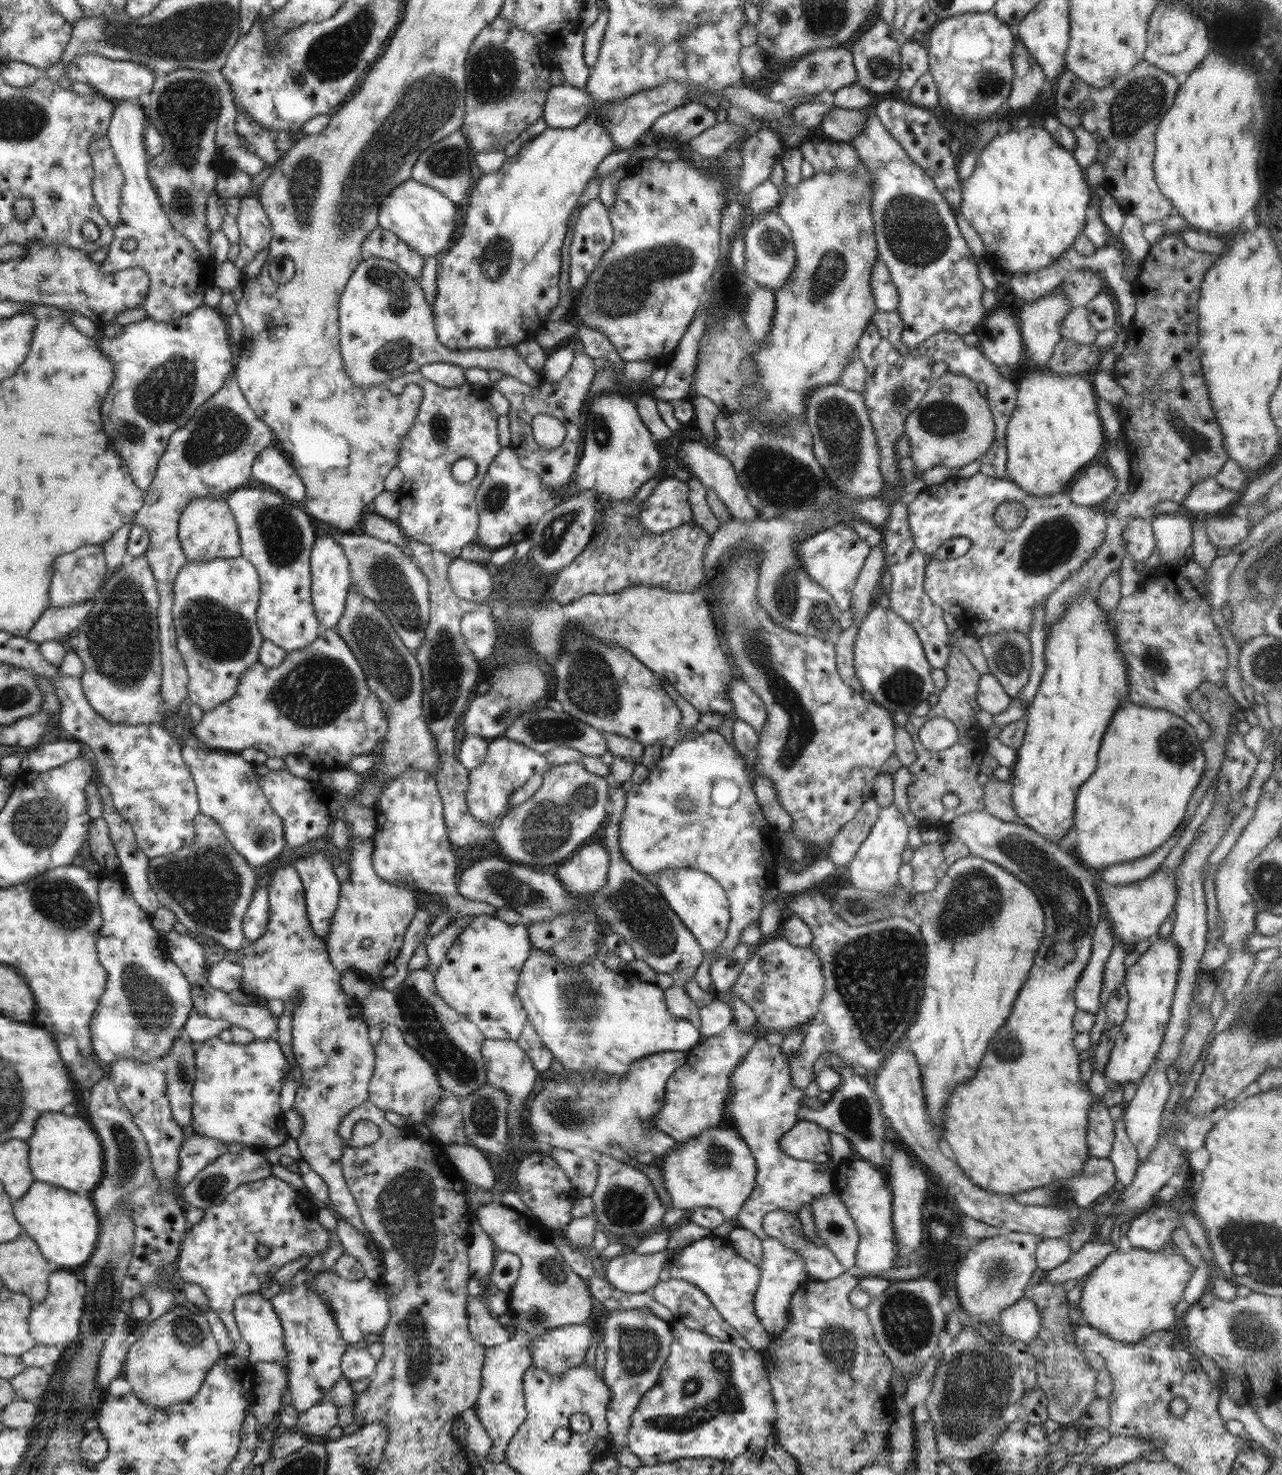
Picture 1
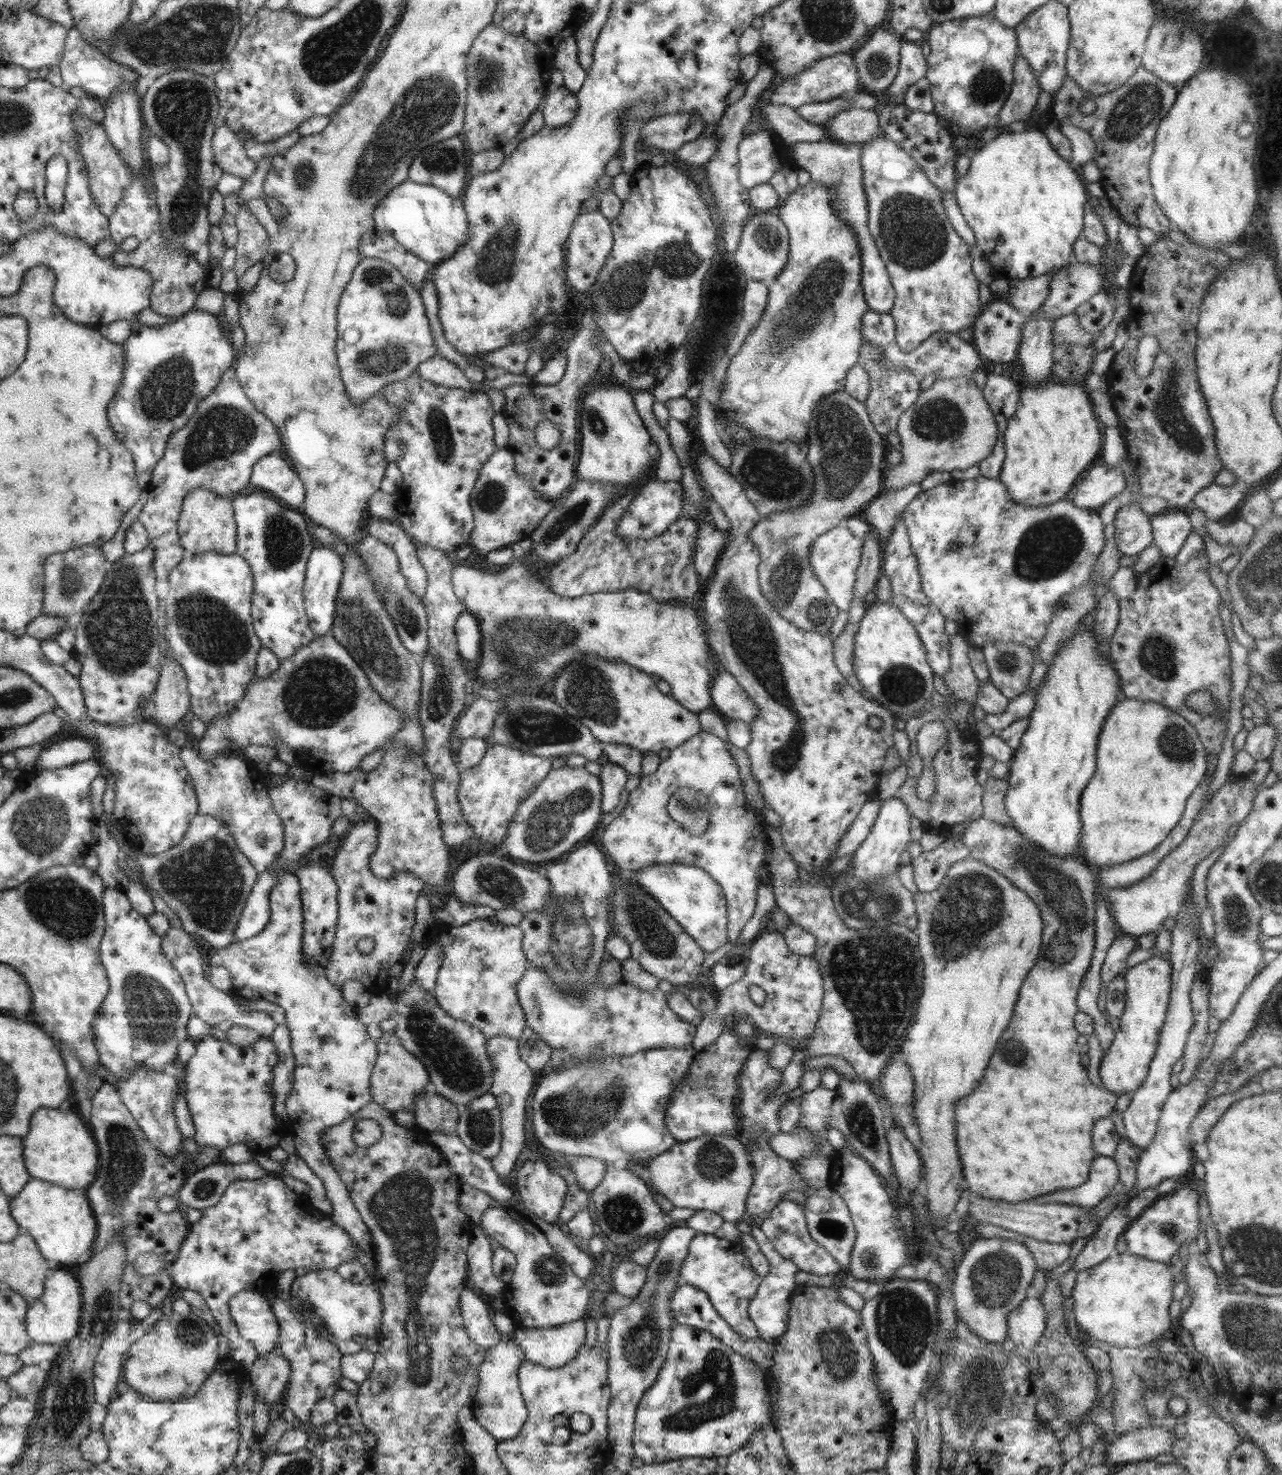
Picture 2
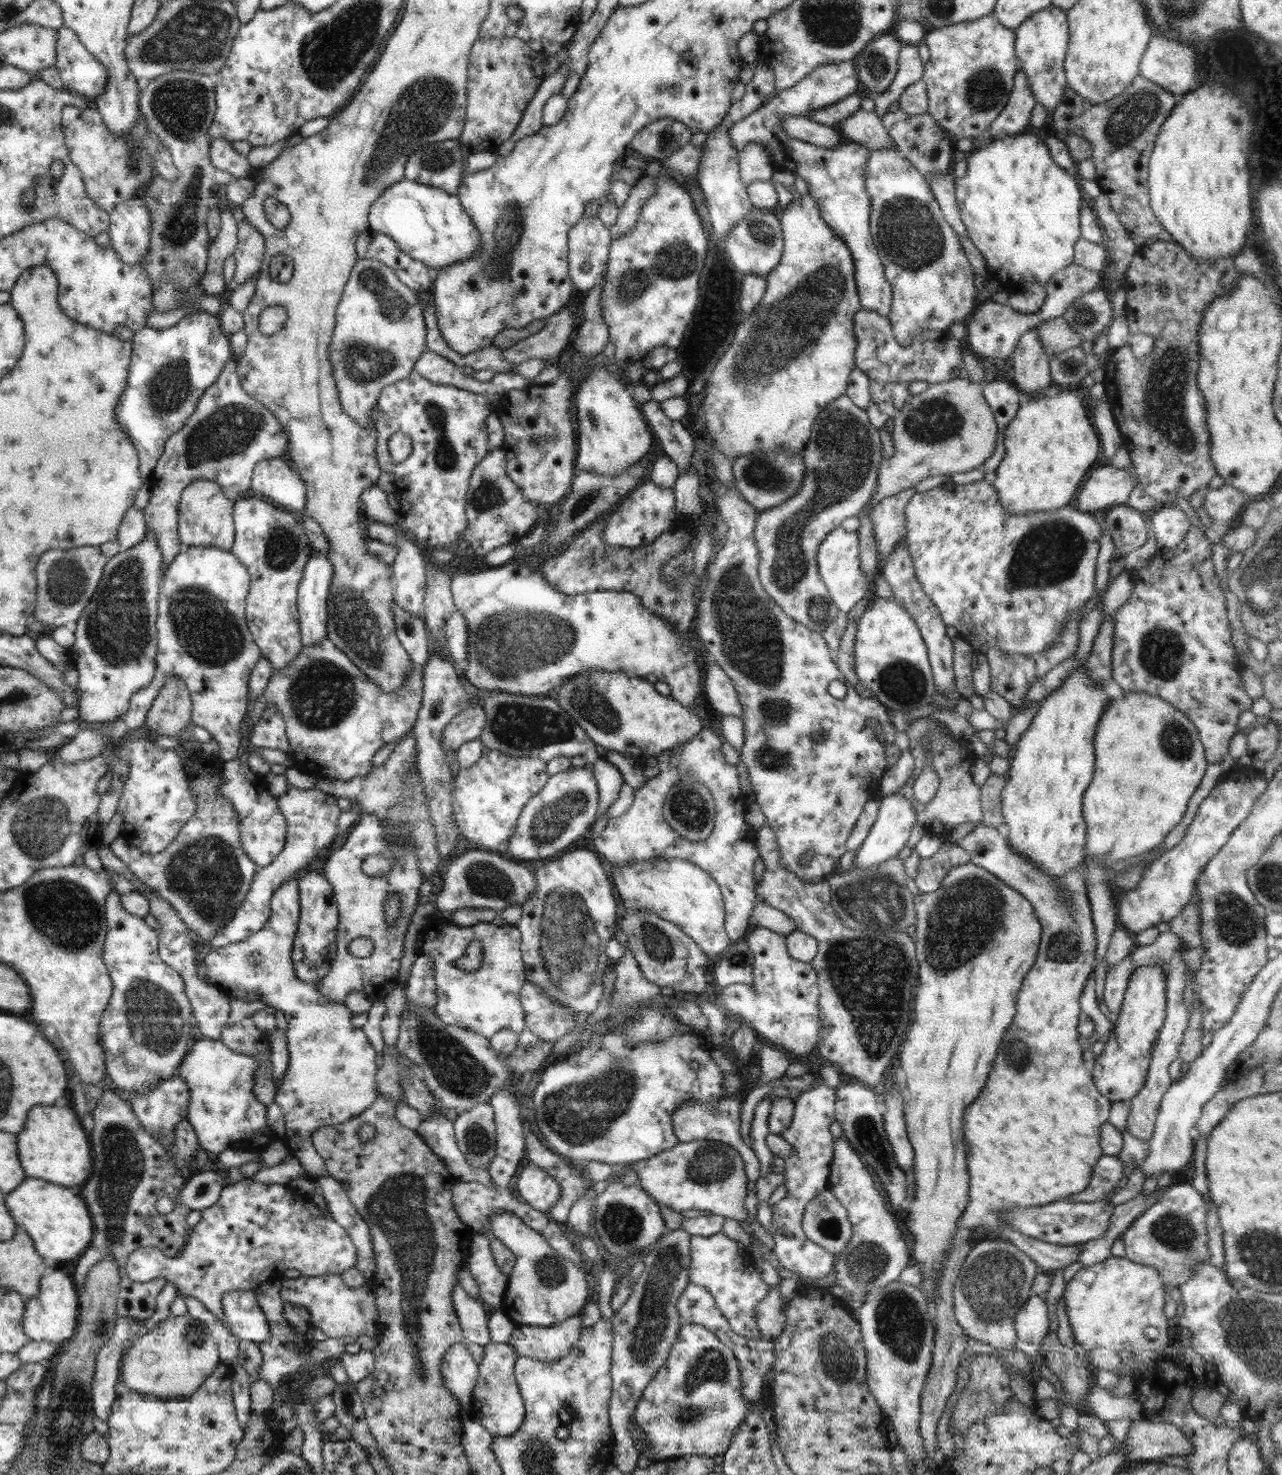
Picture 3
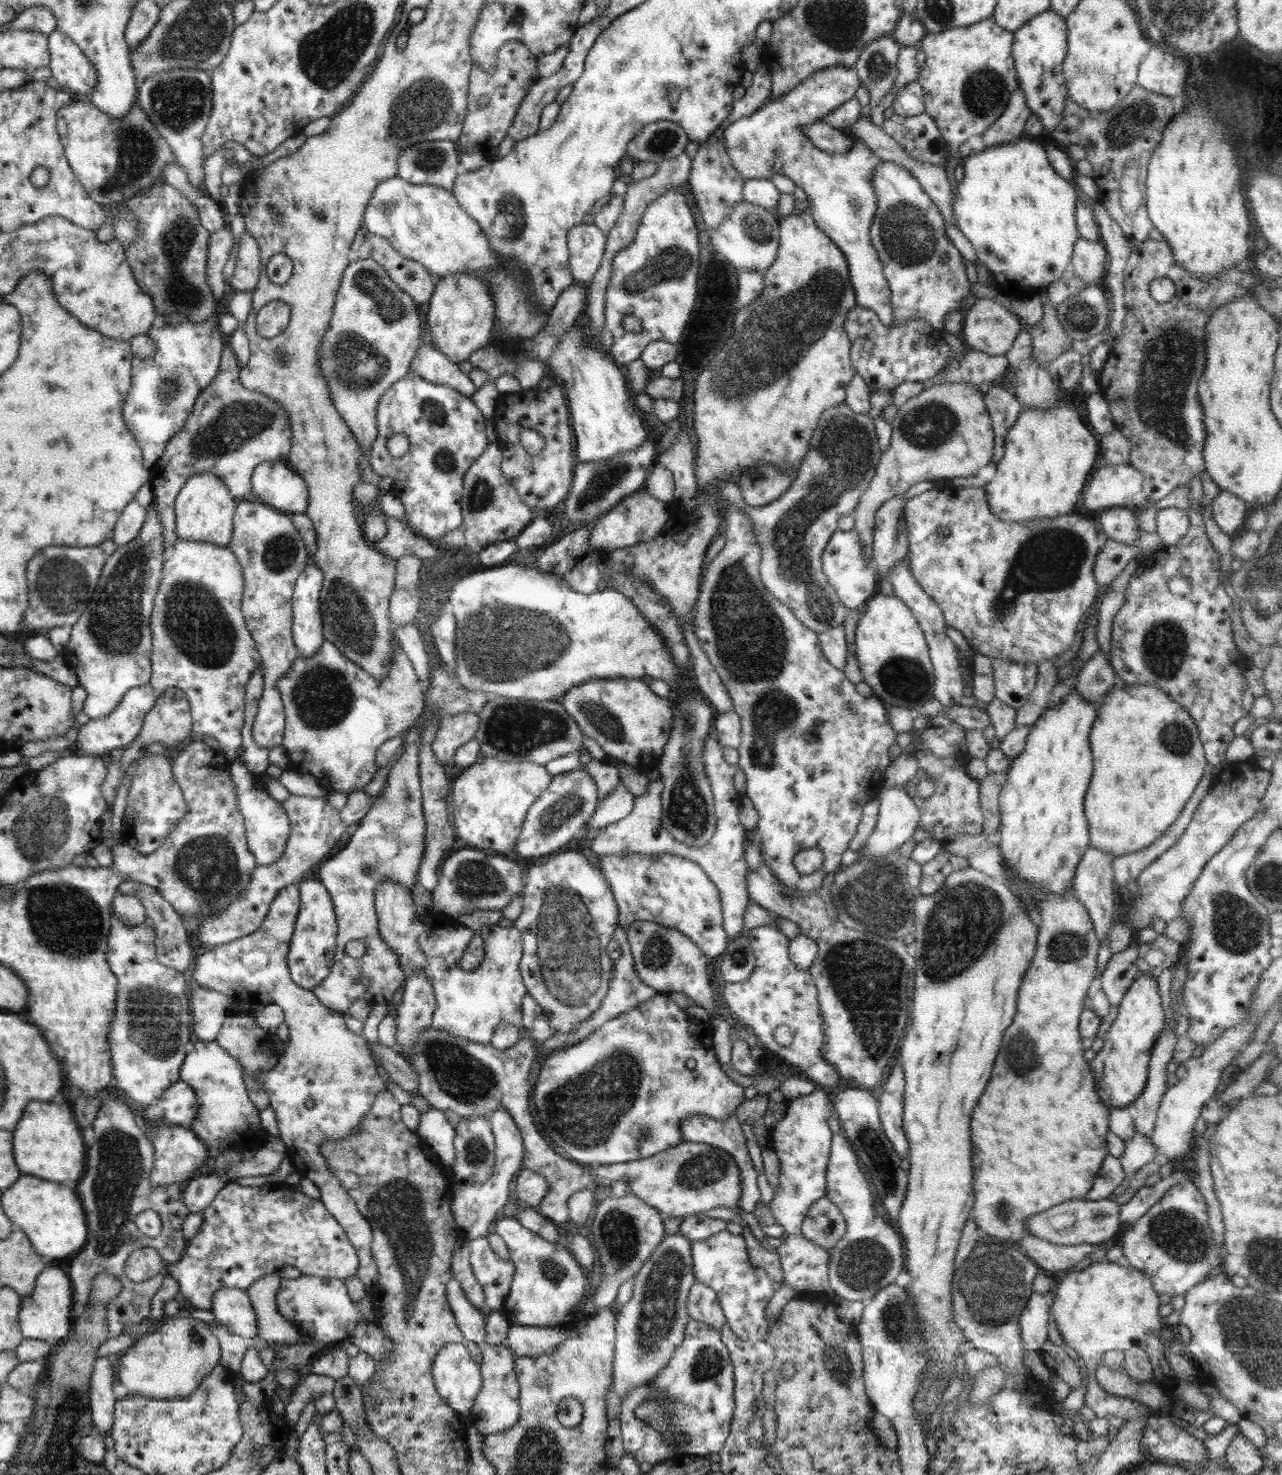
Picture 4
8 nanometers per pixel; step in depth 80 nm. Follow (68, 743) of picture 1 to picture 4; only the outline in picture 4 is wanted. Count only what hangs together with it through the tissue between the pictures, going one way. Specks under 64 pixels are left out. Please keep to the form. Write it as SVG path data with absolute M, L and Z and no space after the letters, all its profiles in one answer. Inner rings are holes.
M178 538L178 540L170 548L170 552L165 554L165 561L163 564L163 577L160 581L156 596L153 602L153 615L150 617L150 628L152 631L152 654L151 654L151 668L152 676L150 682L144 686L138 686L131 689L129 692L124 694L120 706L114 708L114 712L108 717L102 717L97 719L89 719L86 724L83 724L79 728L79 734L76 740L76 746L74 746L67 753L72 753L80 756L102 756L104 753L108 753L113 749L123 749L125 750L132 742L137 738L143 725L143 720L146 714L154 707L158 698L169 689L176 688L184 691L186 693L186 699L190 704L191 717L193 720L193 735L195 738L201 739L202 742L209 741L215 744L217 749L220 750L224 756L230 761L238 760L240 757L240 751L242 748L242 736L241 731L243 727L244 720L244 710L245 710L245 690L250 676L258 668L261 668L261 656L257 651L256 643L245 625L245 620L243 617L243 612L241 609L241 600L244 590L244 575L242 565L239 563L237 556L232 552L229 546L215 545L209 542L202 541L189 541Z

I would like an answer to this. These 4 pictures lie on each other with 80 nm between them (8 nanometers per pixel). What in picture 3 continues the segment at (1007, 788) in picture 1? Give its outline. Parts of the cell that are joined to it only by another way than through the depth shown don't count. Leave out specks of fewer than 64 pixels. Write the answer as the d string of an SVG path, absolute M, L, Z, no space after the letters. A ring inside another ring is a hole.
M990 775L981 782L981 808L986 826L995 828L1000 834L1007 836L1006 821L1002 815L1001 792L1006 784L1005 776Z

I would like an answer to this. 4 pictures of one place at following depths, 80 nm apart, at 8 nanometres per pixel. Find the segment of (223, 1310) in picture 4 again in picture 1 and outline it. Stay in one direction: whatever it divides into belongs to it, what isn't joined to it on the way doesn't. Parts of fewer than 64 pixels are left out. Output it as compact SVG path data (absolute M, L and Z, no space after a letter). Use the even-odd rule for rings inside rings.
M257 1291L236 1298L233 1305L235 1323L241 1337L249 1344L248 1361L252 1364L262 1361L278 1361L285 1369L287 1348L284 1344L283 1328L278 1315L274 1312L272 1300L266 1300Z

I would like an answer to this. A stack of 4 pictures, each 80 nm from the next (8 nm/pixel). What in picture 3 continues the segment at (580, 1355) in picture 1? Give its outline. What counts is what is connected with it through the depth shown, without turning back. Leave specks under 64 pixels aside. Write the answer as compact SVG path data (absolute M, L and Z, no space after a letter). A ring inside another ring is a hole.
M578 1315L567 1318L566 1320L549 1327L516 1325L508 1343L515 1348L515 1352L518 1356L552 1362L563 1357L570 1350L570 1347L576 1344L577 1340L580 1338L581 1328L582 1321L581 1317Z

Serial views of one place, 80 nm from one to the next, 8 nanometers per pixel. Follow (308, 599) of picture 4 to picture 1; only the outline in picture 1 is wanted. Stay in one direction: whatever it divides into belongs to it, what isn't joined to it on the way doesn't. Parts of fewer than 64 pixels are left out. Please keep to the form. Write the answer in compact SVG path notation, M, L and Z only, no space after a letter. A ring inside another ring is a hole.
M327 533L315 539L310 557L311 601L314 616L322 630L336 628L346 606L346 595L351 580L349 560L344 549Z

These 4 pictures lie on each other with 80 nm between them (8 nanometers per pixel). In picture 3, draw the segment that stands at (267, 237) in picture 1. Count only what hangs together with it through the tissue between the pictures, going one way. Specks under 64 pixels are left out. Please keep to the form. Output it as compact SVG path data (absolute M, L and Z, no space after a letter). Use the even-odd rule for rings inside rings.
M246 219L237 224L237 247L233 253L236 270L232 284L244 284L260 271L264 260L265 242L262 233L258 233Z

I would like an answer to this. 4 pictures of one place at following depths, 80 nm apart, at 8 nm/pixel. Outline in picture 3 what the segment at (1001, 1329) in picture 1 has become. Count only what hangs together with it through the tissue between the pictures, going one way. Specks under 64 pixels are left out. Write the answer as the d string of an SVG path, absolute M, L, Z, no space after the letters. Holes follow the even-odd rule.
M1037 1295L1030 1296L1015 1316L1017 1334L1016 1348L1033 1360L1041 1363L1040 1347L1049 1334L1048 1309L1045 1300Z

